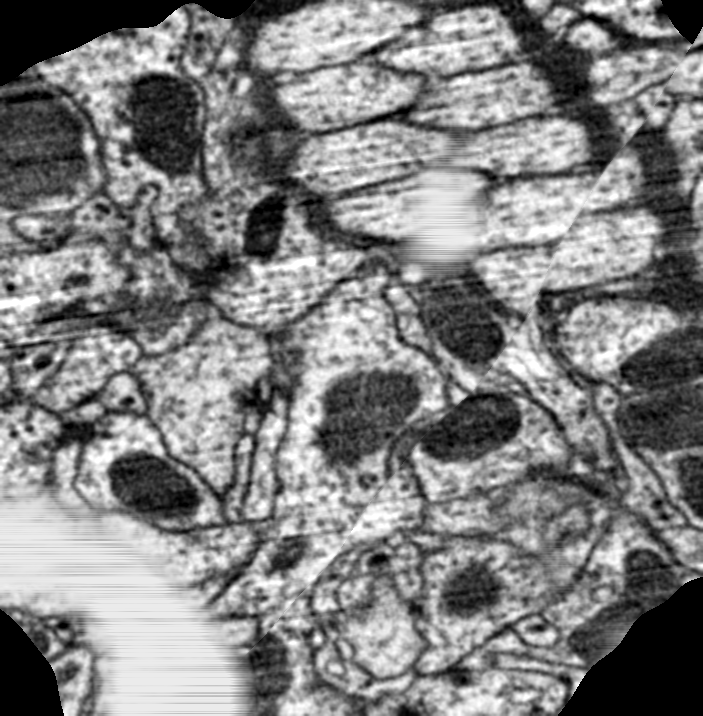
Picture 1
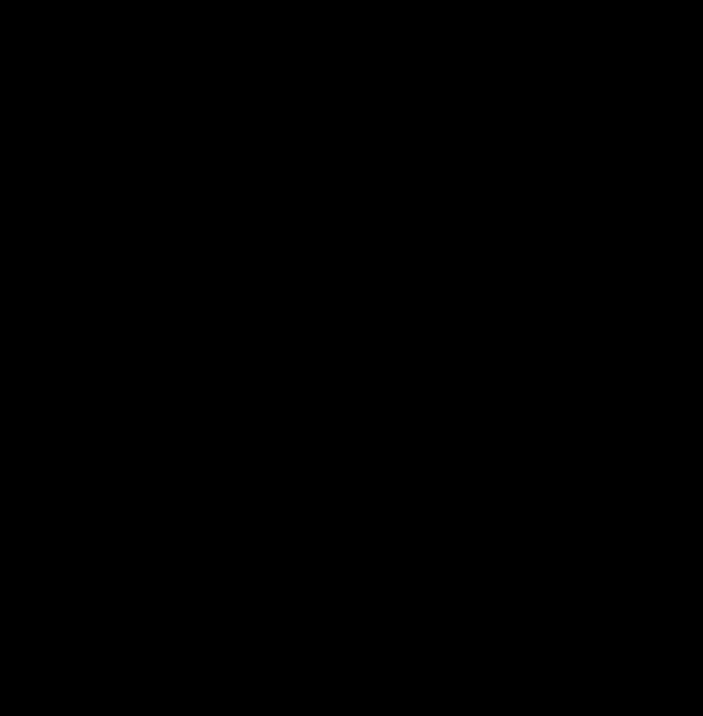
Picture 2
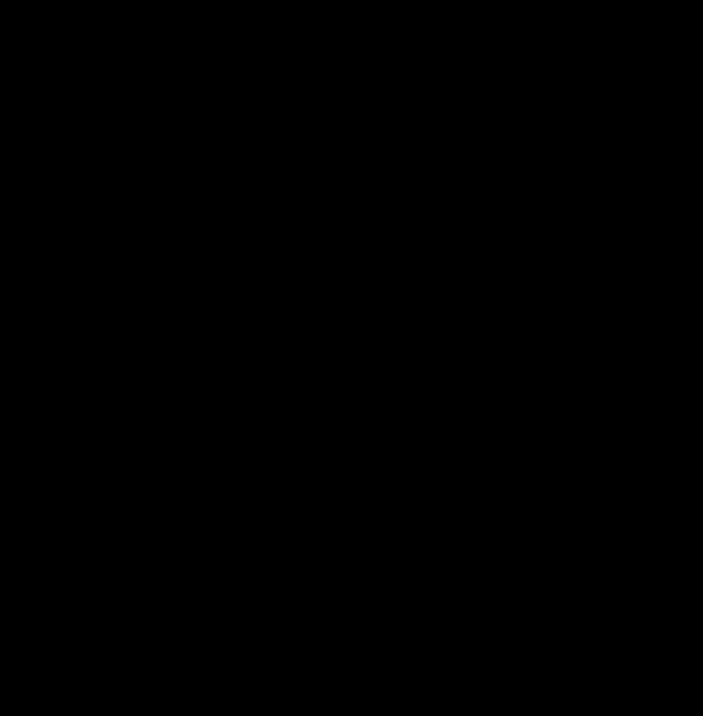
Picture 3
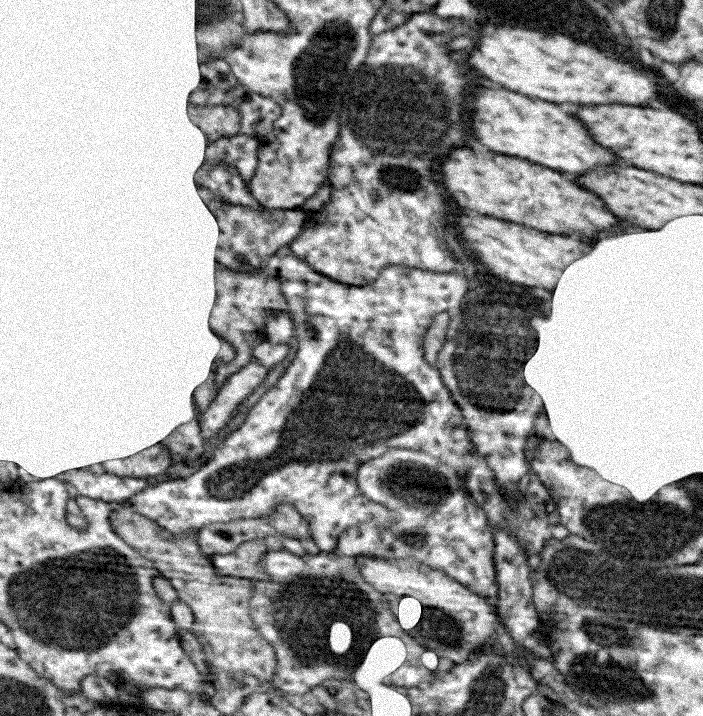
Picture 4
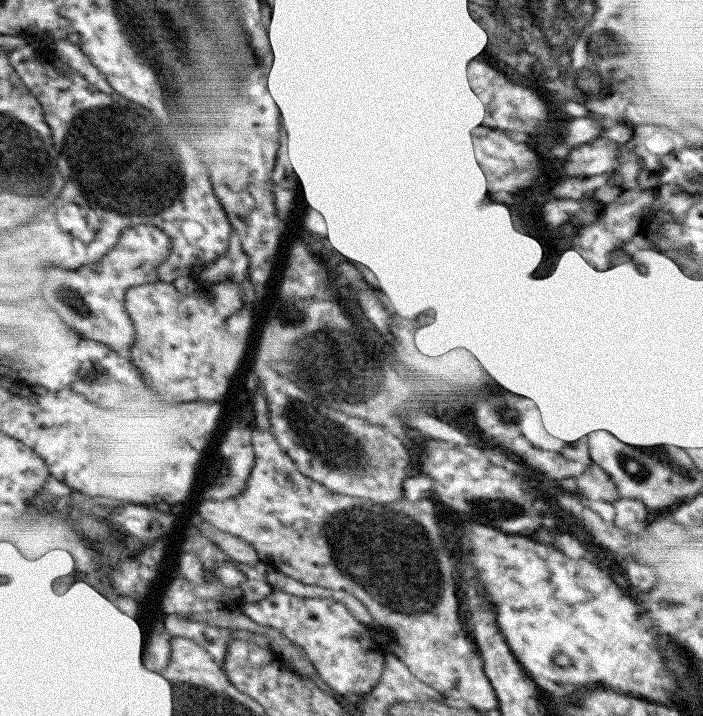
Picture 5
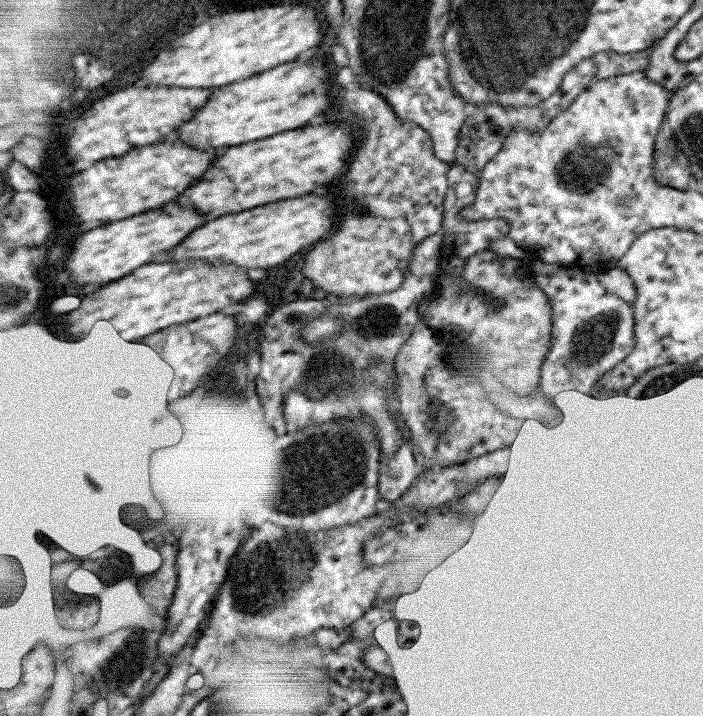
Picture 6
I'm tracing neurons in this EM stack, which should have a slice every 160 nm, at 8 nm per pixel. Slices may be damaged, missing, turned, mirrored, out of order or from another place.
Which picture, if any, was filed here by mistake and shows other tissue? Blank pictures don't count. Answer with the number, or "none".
none

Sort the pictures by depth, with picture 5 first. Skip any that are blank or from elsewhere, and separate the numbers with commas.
5, 6, 1, 4

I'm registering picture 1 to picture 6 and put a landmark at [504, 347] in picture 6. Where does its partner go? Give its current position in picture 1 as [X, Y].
[203, 438]

